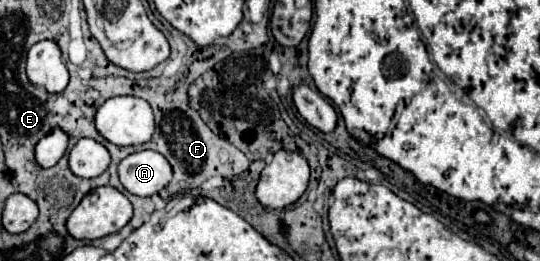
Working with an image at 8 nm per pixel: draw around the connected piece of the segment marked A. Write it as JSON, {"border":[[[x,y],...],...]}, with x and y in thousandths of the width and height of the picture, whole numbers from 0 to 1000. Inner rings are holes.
{"border":[[[261,575],[231,598],[220,628],[224,705],[250,751],[283,751],[302,728],[320,674],[309,605],[287,575]]]}

